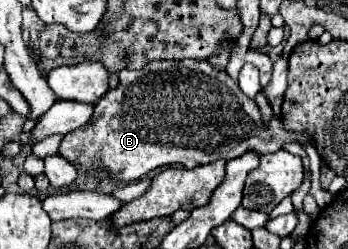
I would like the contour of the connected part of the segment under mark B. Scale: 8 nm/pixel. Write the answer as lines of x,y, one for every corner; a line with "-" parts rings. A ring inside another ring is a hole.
155,60
151,64
147,64
143,70
123,70
119,72
119,84
117,88
109,90
97,104
95,104
95,114
91,116
91,120
69,132
63,140
61,140
61,146
59,146
59,154
69,160
71,164
79,166
85,170
85,174
89,176
97,176
99,172
103,172
107,178
111,178
113,182
135,182
139,180
141,176
145,176
147,172
155,170
155,168
161,168
161,166
169,166
169,164
183,164
185,168
195,168
195,166
201,166
201,164
209,164
209,162
215,162
219,158
223,160
231,160
231,158
237,158
241,156
243,152
247,150
255,150
257,154
269,154
269,152
275,152
275,150
281,150
285,142
307,142
311,140
309,134
301,134
301,132
287,132
283,130
281,126
281,120
279,116
275,116
267,126
261,122
261,114
259,114
259,108
255,104
255,100
243,96
243,92
239,90
239,86
227,76
227,72
215,72
215,68
211,68
205,60

